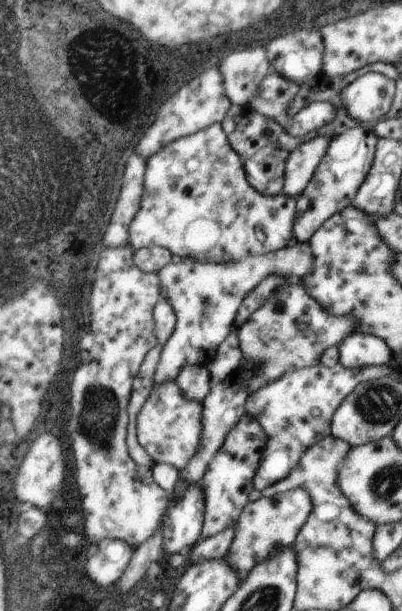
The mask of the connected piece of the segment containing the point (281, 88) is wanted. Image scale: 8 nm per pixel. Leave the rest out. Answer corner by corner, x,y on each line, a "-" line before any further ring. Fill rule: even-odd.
270,70
270,74
260,82
260,88
248,106
258,114
274,120
276,124
284,124
284,120
288,118
286,108
298,90
298,84
288,82
278,72

